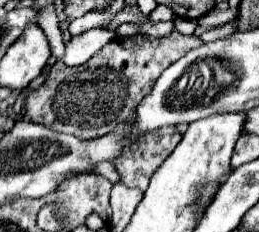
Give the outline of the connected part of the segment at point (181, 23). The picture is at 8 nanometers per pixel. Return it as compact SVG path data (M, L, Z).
M177 17L174 21L175 29L185 35L194 33L198 23L196 20L189 20L187 18Z

